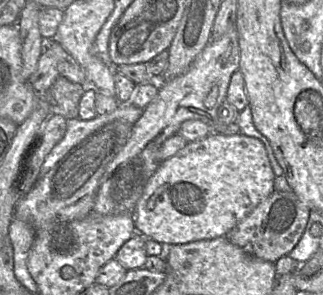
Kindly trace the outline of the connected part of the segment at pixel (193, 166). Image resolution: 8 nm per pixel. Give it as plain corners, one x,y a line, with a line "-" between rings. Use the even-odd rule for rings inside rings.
211,131
204,138
188,142
177,154
162,161
137,202
134,211
136,233
166,245
226,236
274,192
274,179
266,148
259,139
241,133
228,136

